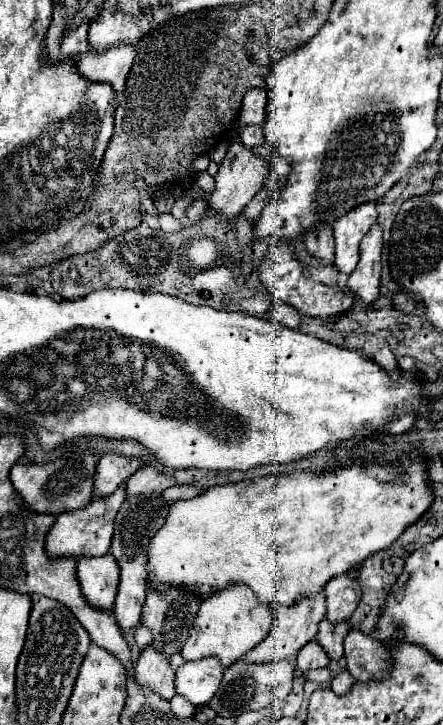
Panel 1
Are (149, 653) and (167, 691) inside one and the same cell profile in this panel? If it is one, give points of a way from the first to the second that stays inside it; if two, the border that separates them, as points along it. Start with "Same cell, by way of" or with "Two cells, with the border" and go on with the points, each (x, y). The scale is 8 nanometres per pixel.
Same cell, by way of (161, 689)

